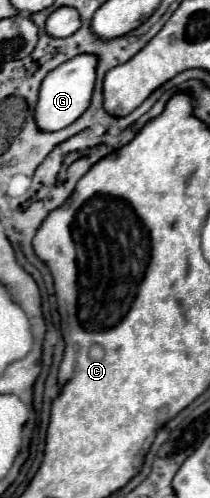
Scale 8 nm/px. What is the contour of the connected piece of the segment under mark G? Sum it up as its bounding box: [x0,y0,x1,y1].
[35,54,97,132]

